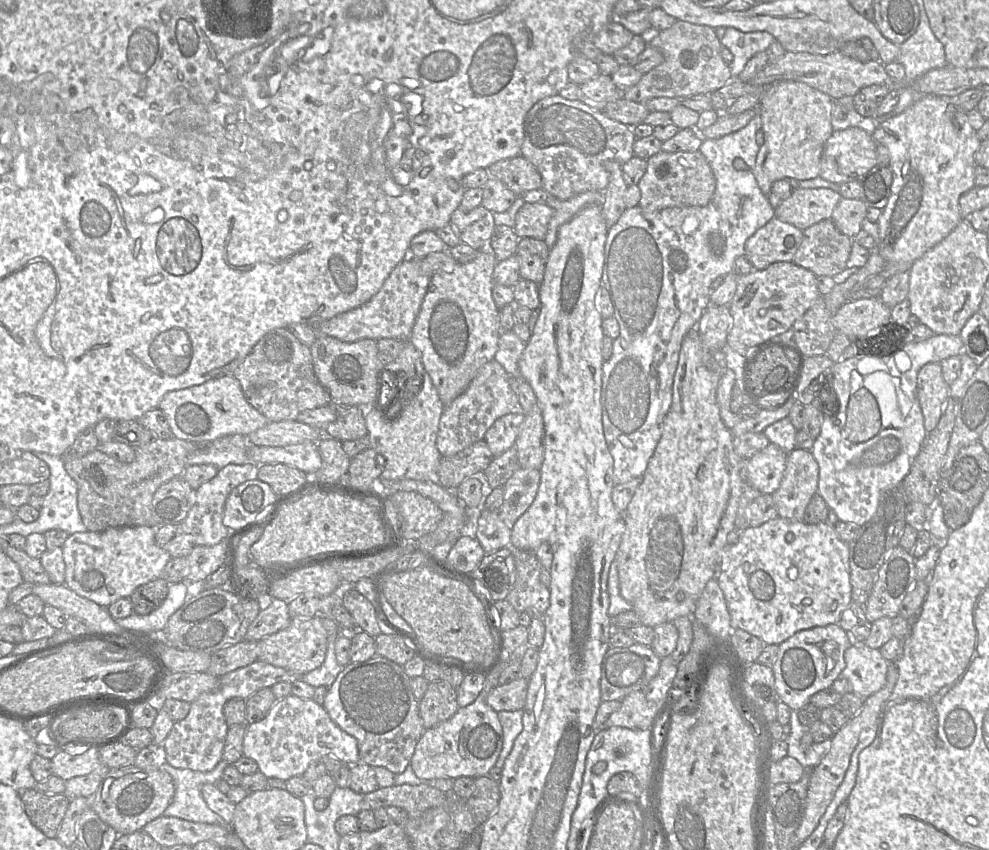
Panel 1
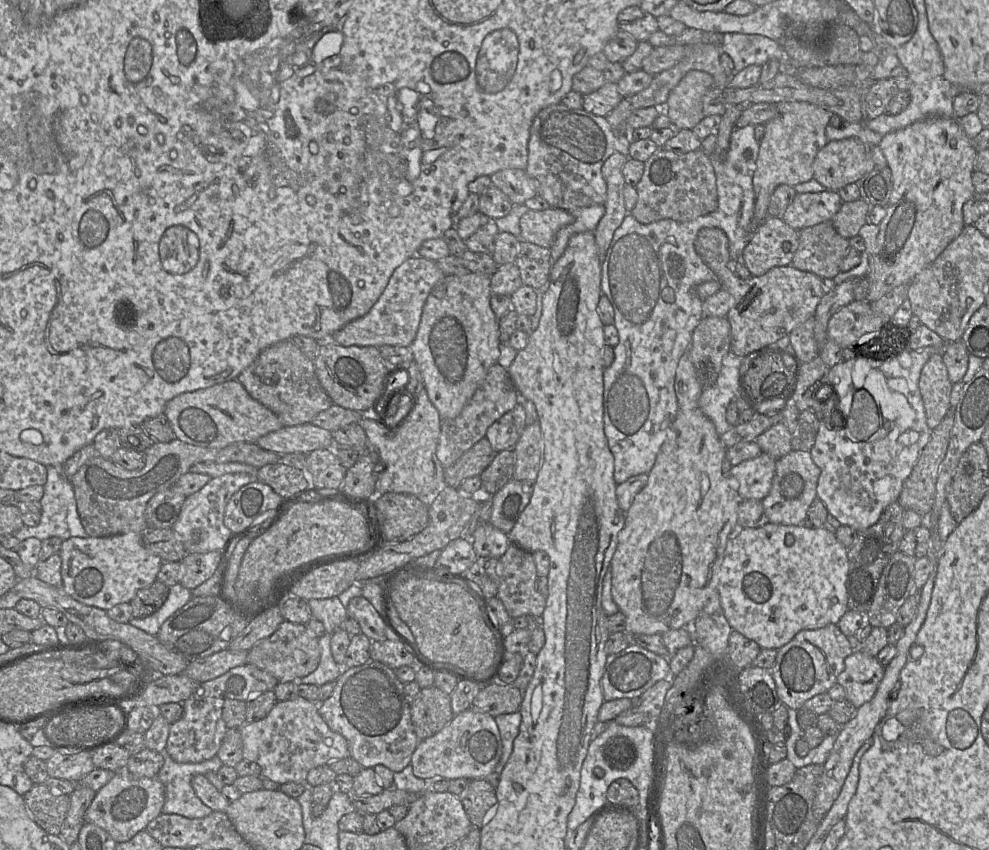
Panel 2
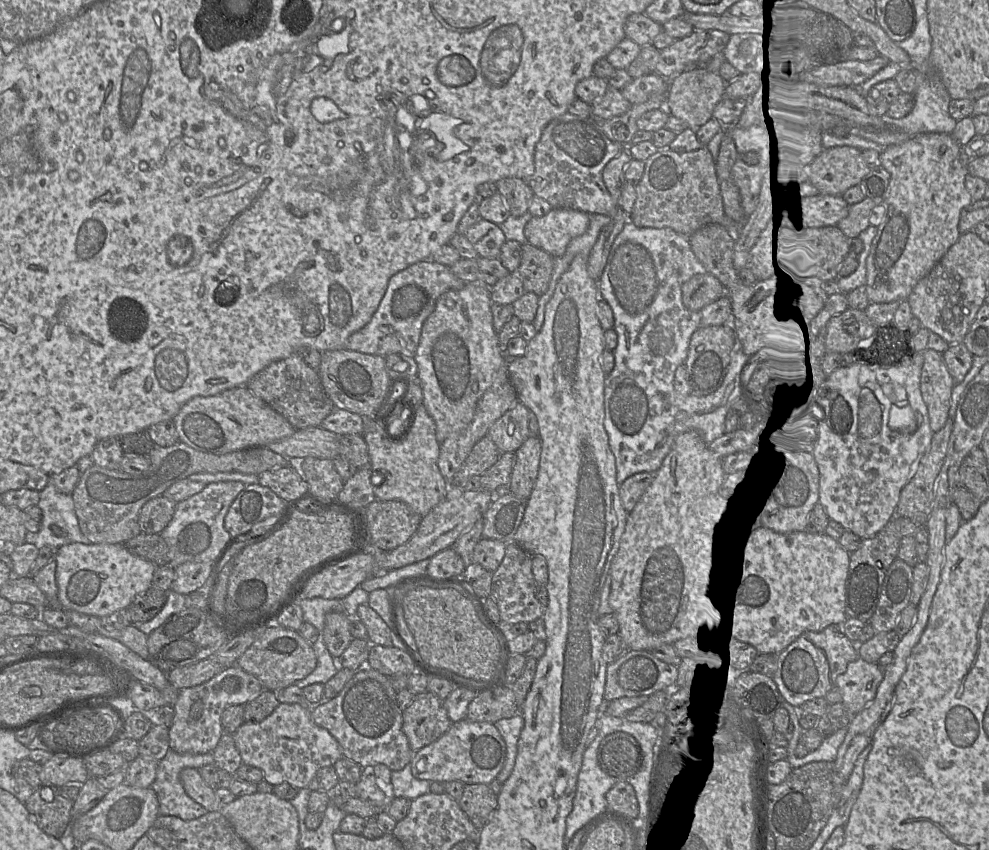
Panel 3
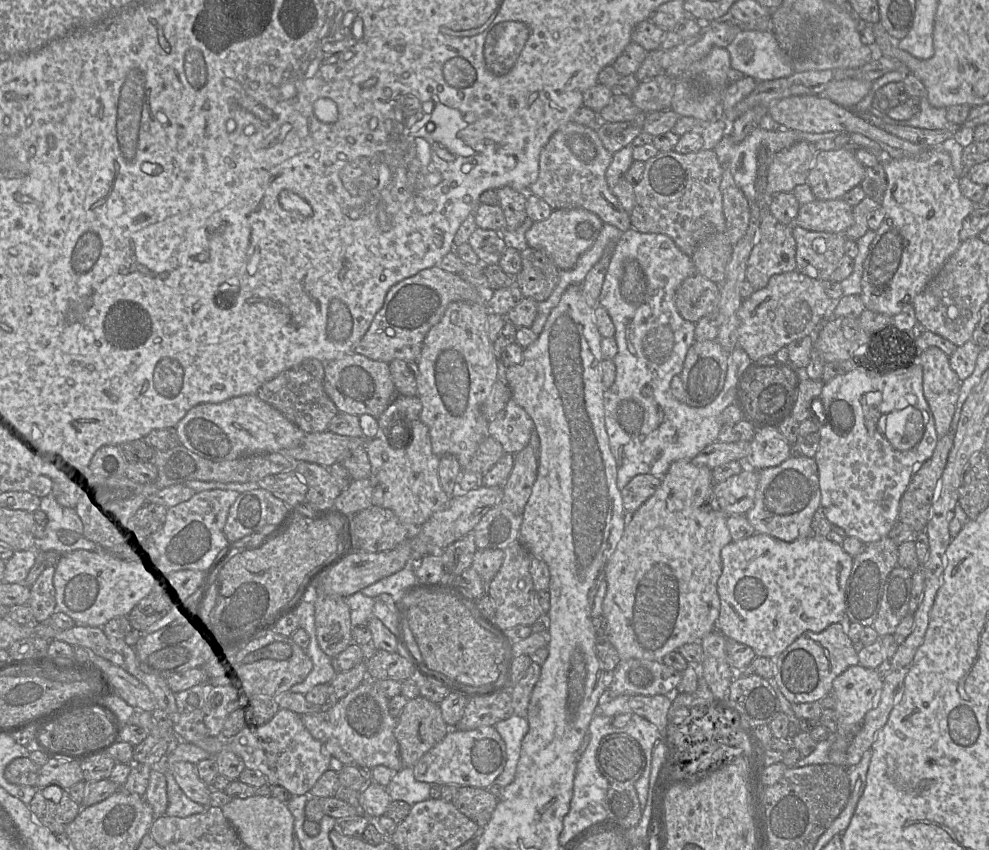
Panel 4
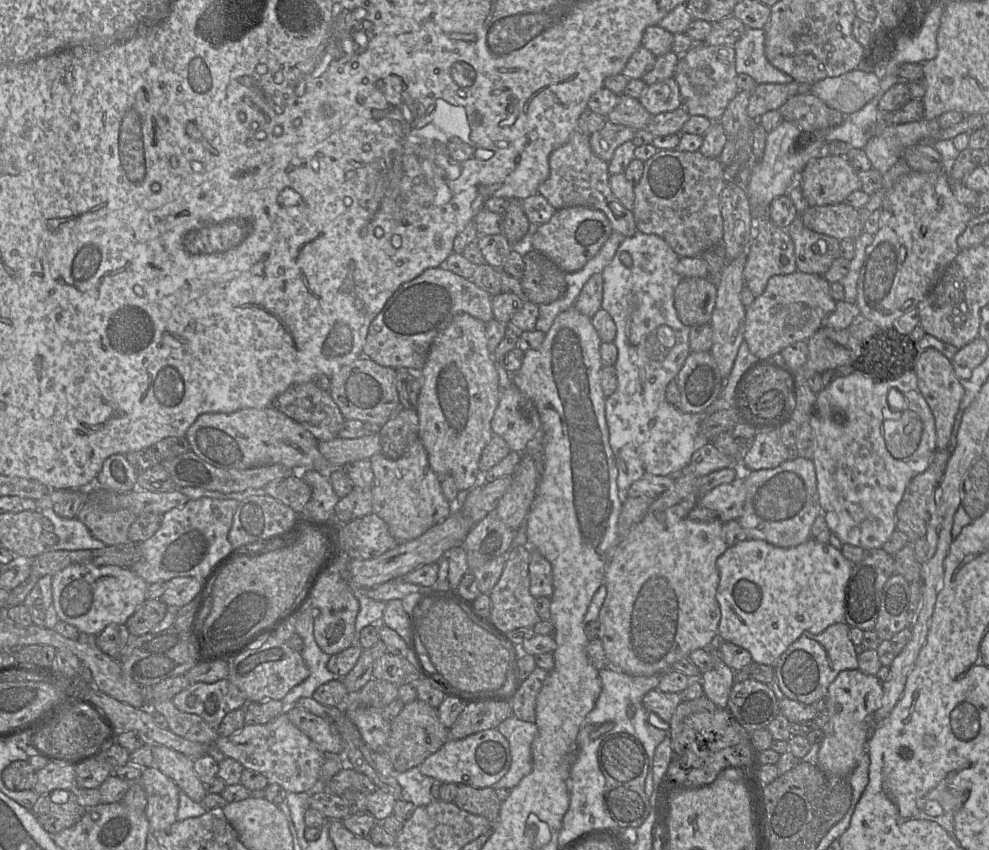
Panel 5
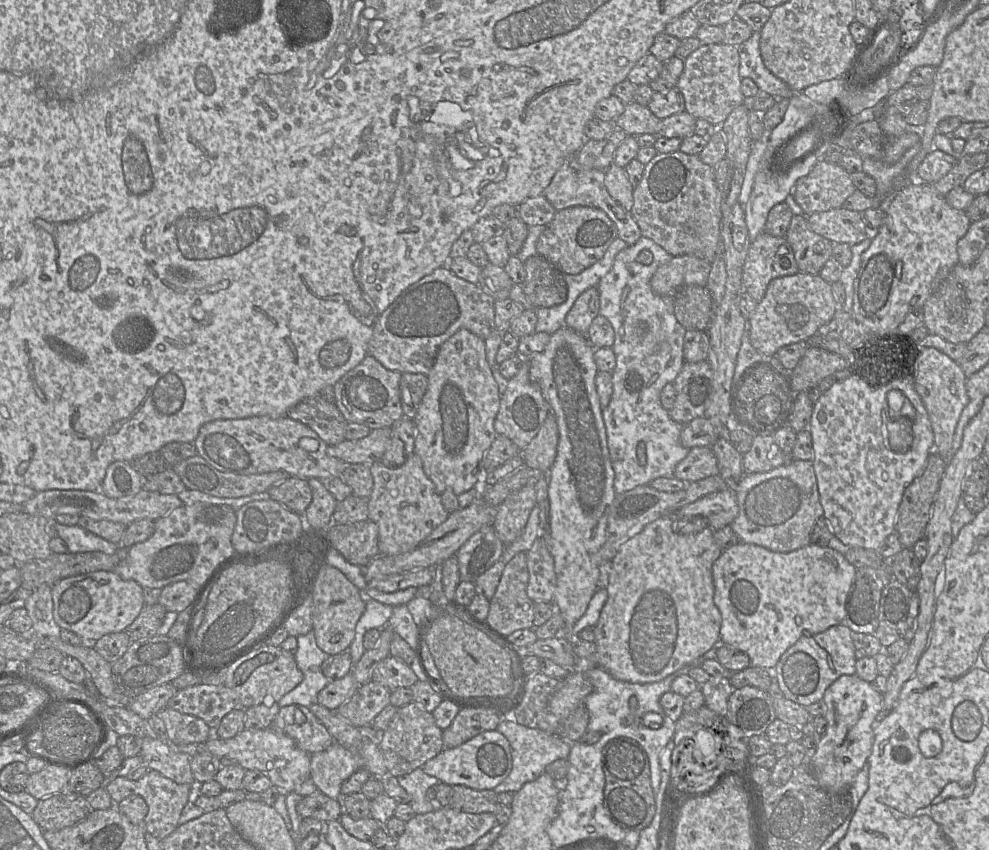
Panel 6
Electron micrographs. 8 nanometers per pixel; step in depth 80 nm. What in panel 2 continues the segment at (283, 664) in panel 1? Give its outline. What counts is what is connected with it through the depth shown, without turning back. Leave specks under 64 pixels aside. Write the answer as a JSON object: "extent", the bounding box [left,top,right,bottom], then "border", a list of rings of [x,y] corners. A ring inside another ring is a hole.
{"extent":[247,620,320,683],"border":[[[284,620],[277,630],[258,641],[247,655],[247,663],[273,675],[280,683],[298,681],[314,672],[320,662],[319,637],[308,630],[306,624]]]}

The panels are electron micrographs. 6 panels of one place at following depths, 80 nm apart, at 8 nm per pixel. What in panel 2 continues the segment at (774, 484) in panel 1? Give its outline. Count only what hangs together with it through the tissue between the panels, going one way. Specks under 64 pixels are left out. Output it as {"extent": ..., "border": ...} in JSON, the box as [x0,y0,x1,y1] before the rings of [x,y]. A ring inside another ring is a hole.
{"extent":[730,452,776,500],"border":[[[765,452],[732,466],[730,473],[739,483],[742,500],[762,500],[768,495],[775,474],[776,459]]]}

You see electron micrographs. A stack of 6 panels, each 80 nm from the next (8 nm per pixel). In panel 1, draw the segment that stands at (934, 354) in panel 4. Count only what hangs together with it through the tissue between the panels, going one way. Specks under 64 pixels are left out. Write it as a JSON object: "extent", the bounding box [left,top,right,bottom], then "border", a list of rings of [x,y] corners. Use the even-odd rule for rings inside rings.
{"extent":[917,364,949,433],"border":[[[925,364],[917,376],[917,399],[927,433],[937,426],[949,396],[949,385],[943,378],[941,364]]]}

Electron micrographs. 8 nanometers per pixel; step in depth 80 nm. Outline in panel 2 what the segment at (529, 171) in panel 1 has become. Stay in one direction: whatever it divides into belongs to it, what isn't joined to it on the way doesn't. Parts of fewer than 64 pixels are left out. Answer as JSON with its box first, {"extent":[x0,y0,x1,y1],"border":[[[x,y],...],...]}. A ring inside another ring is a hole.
{"extent":[490,169,538,205],"border":[[[503,169],[490,176],[494,186],[508,196],[514,205],[524,204],[538,195],[538,183],[525,170]]]}

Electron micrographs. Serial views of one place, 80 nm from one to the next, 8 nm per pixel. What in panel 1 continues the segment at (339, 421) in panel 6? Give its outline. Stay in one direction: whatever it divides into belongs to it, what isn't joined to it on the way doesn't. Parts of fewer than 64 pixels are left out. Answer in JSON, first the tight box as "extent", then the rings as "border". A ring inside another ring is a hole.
{"extent":[232,328,332,422],"border":[[[289,328],[266,333],[232,376],[240,383],[247,402],[272,422],[297,420],[301,412],[332,402],[330,393],[314,373],[310,347],[300,342]]]}

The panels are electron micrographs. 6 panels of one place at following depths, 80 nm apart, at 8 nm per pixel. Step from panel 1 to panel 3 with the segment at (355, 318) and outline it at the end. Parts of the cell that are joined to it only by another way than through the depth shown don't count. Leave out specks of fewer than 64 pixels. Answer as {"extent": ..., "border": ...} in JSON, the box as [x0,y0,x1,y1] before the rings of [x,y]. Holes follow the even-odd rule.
{"extent":[346,259,466,357],"border":[[[432,259],[419,261],[394,274],[386,292],[369,323],[353,333],[346,349],[386,357],[400,353],[415,356],[424,322],[435,309],[437,299],[449,290],[460,290],[466,283],[449,267]]]}

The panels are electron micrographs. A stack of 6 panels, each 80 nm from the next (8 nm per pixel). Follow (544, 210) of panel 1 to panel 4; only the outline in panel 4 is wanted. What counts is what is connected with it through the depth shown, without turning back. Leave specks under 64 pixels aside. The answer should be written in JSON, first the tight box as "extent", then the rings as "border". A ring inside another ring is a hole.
{"extent":[525,209,603,270],"border":[[[557,209],[546,220],[534,222],[526,231],[525,239],[529,247],[545,252],[560,270],[569,270],[594,244],[603,225],[597,215],[585,209]]]}

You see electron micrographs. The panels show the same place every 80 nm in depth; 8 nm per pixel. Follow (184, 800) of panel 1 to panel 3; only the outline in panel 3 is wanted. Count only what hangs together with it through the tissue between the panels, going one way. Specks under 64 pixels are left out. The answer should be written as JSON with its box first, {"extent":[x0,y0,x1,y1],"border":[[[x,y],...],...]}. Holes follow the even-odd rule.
{"extent":[151,749,214,820],"border":[[[169,749],[158,762],[156,778],[151,787],[159,802],[159,815],[171,815],[182,820],[193,820],[208,811],[189,797],[180,781],[180,772],[186,767],[199,769],[214,764],[213,752],[205,754],[177,753]]]}

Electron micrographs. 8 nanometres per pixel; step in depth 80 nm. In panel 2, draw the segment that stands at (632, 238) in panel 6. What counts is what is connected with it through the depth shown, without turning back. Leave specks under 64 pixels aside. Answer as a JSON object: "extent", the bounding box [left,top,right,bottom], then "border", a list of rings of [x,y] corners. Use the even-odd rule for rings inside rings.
{"extent":[526,103,630,211],"border":[[[563,103],[554,104],[542,109],[532,122],[528,140],[526,173],[537,181],[538,195],[552,208],[575,211],[596,204],[604,205],[607,185],[601,168],[614,153],[628,156],[630,144],[629,133],[614,130],[605,117],[590,113],[585,109],[568,108]]]}

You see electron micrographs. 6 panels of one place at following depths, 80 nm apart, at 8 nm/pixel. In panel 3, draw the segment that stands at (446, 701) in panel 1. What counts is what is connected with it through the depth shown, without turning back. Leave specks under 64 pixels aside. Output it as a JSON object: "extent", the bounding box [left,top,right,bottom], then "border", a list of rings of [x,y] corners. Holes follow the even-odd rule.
{"extent":[402,691,451,752],"border":[[[429,691],[415,695],[403,711],[402,730],[413,752],[437,740],[451,724],[444,700]]]}

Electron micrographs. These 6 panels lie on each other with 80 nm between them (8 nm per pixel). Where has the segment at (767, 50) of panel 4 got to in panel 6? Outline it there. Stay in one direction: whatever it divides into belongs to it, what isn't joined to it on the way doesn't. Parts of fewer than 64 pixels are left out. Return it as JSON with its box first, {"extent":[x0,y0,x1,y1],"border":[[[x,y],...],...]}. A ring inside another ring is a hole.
{"extent":[736,31,795,99],"border":[[[754,31],[748,40],[736,46],[740,60],[740,77],[751,78],[761,91],[776,99],[791,98],[795,93],[764,65],[760,53],[760,38],[760,32]]]}

